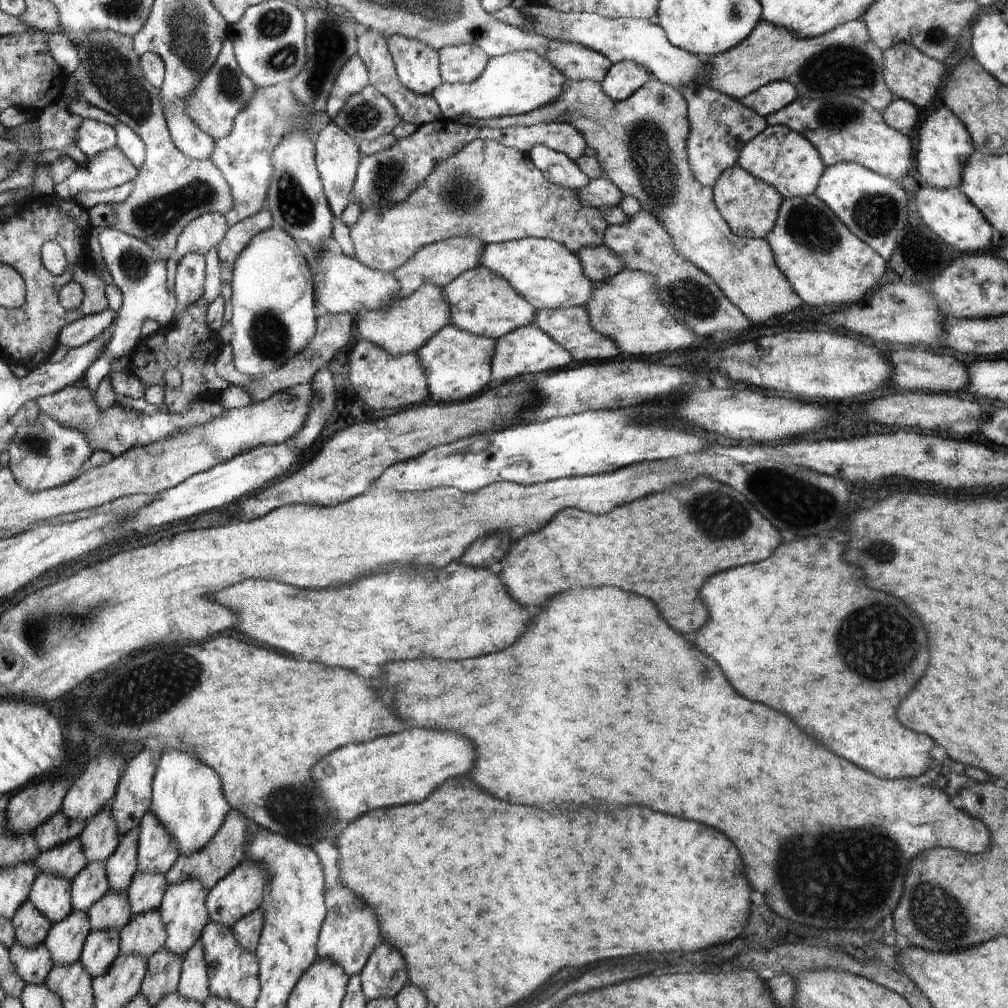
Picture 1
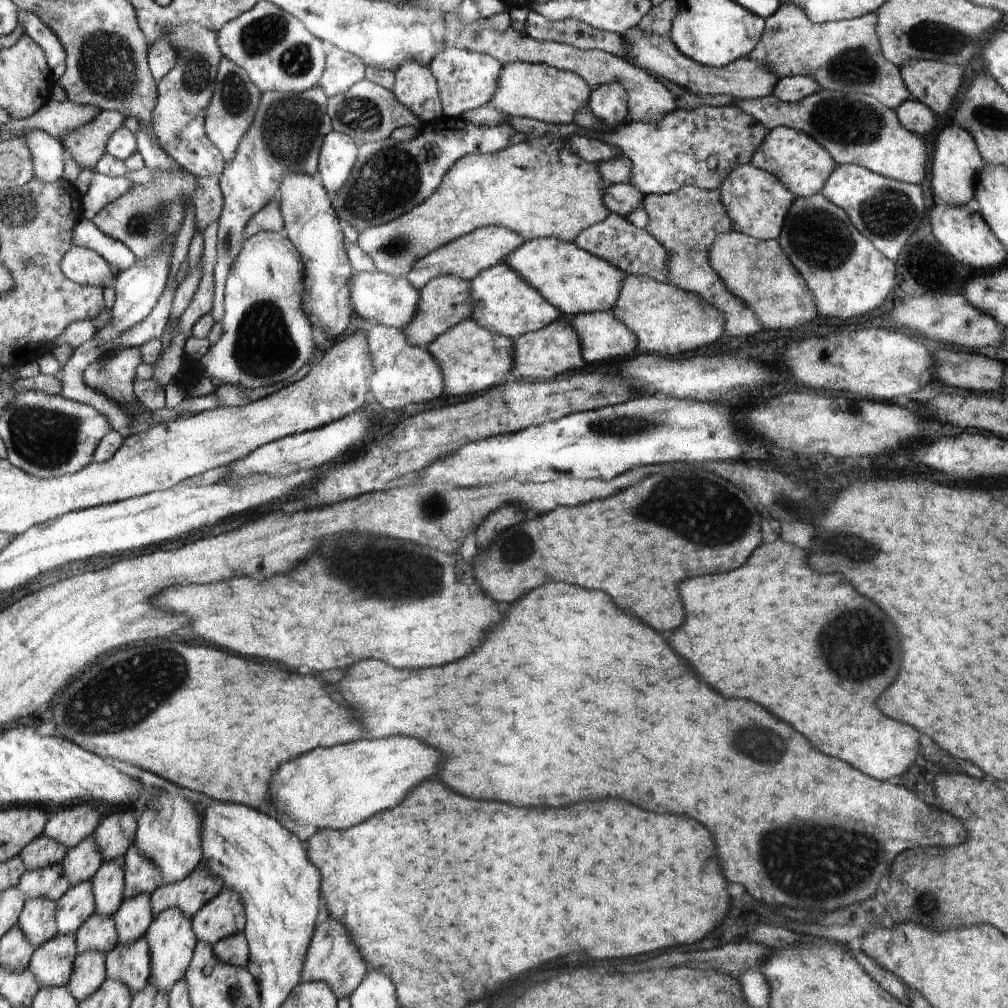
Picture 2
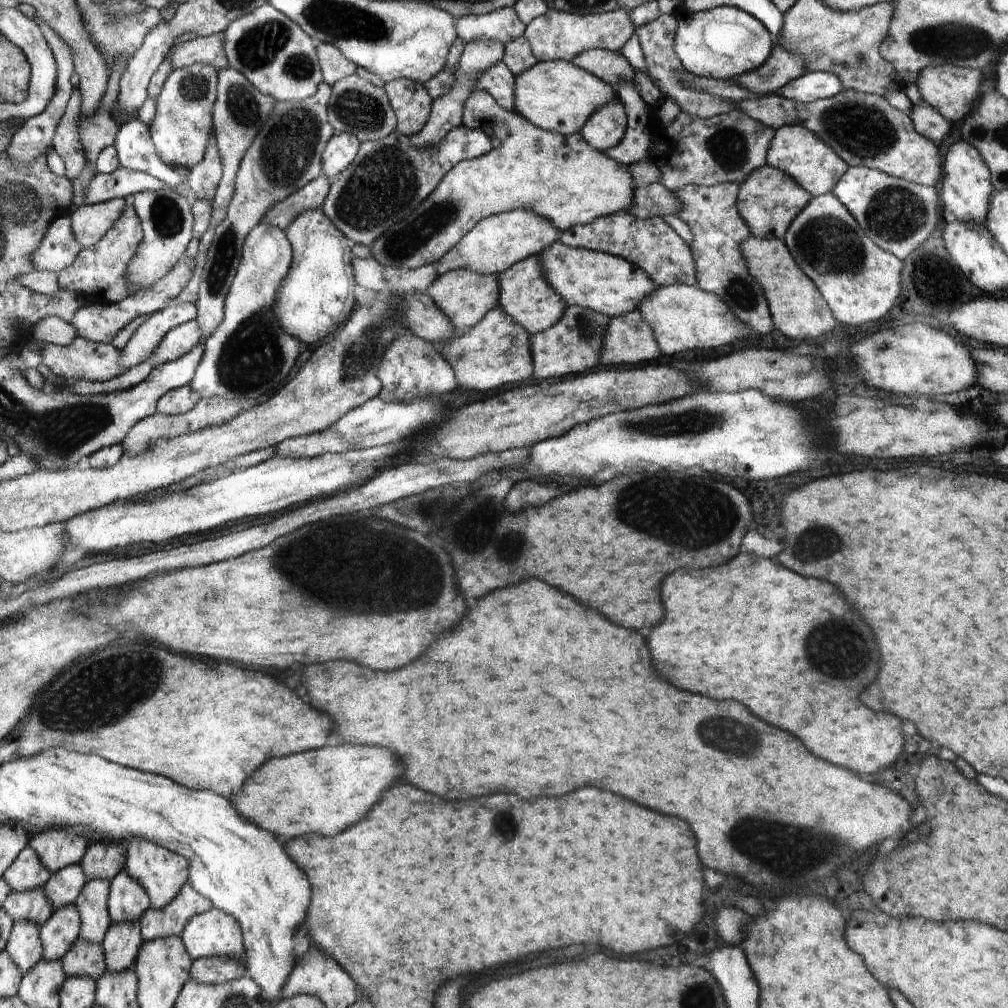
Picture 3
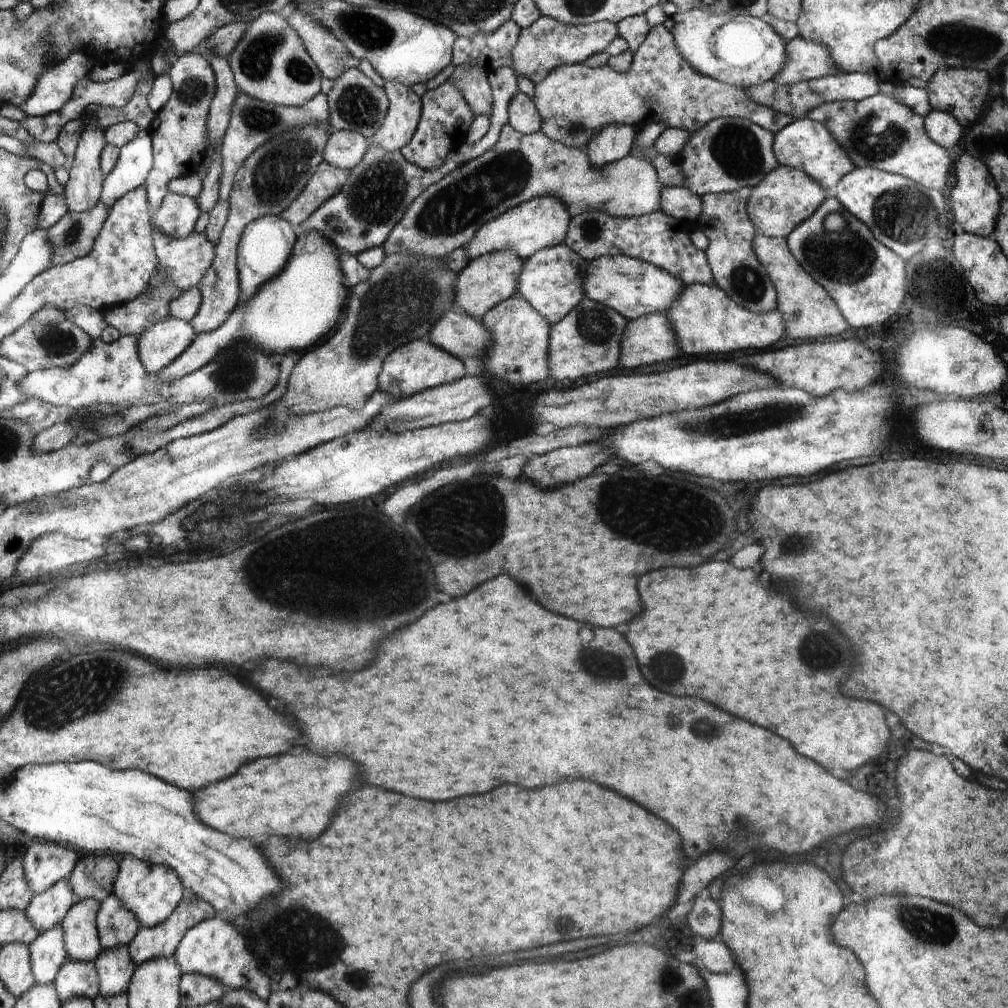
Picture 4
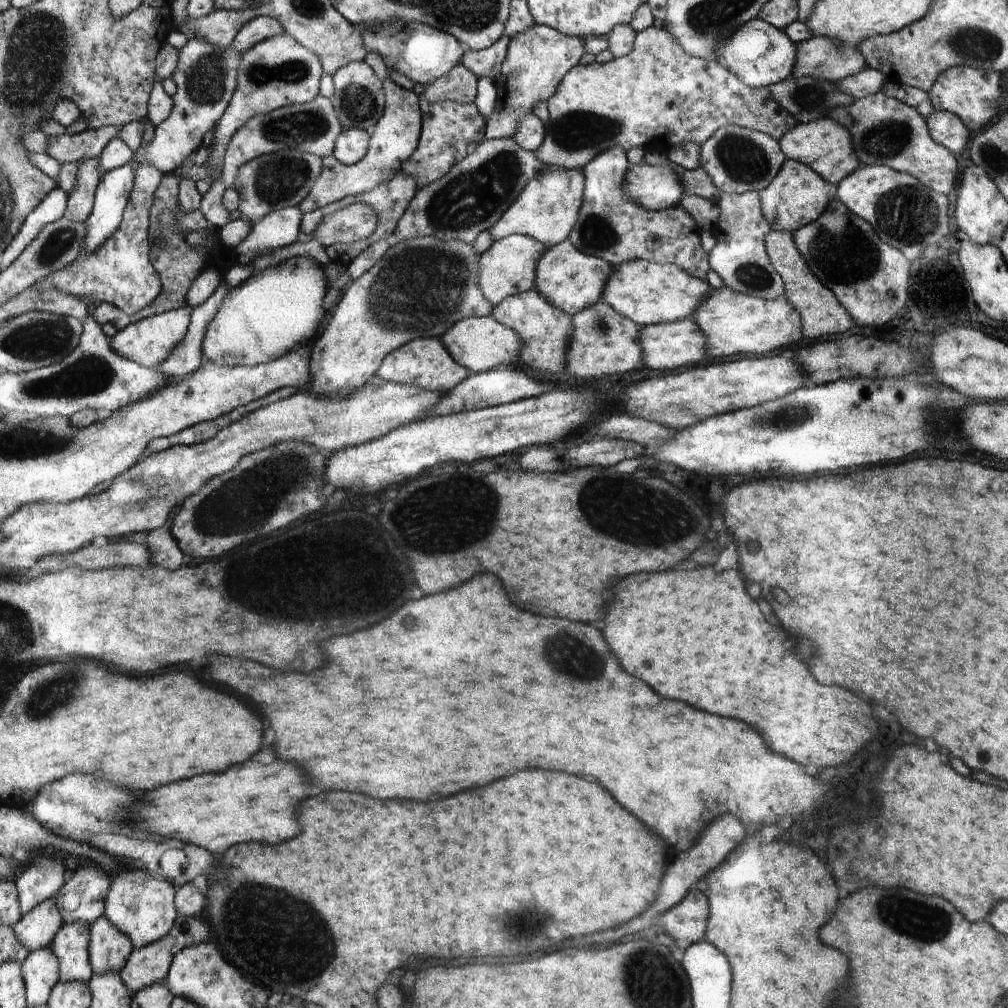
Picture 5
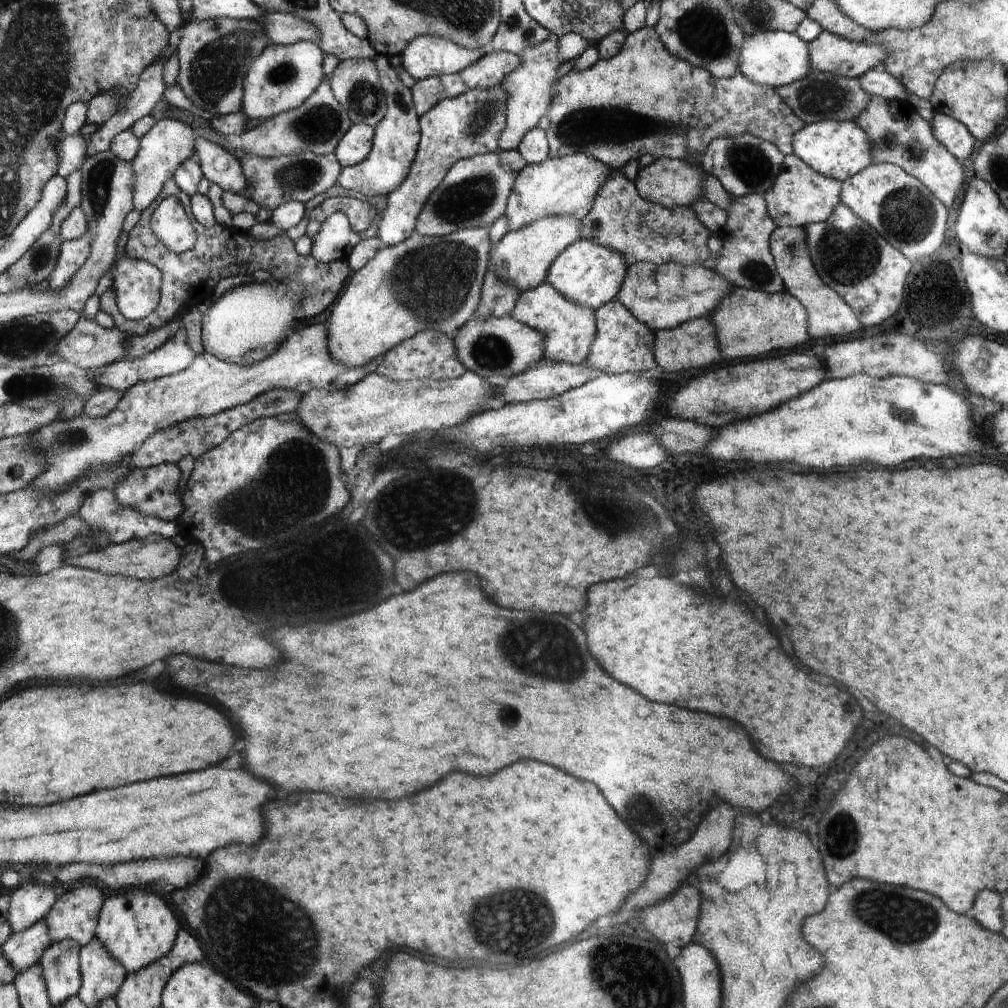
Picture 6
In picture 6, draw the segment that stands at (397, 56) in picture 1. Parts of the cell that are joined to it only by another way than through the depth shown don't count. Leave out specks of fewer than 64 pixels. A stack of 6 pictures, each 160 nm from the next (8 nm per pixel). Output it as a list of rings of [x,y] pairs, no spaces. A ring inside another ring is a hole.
[[[378,54],[374,57],[379,66],[381,86],[384,94],[387,95],[386,116],[375,126],[371,152],[358,165],[343,167],[336,185],[346,190],[356,190],[368,197],[386,197],[406,180],[411,164],[418,156],[422,130],[419,126],[419,115],[415,109],[412,90],[402,83],[388,57]]]

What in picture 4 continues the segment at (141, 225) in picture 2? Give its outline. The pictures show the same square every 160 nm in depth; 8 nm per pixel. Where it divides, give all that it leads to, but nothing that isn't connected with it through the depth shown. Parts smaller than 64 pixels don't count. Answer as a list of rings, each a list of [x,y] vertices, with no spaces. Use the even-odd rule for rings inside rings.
[[[99,200],[90,210],[81,213],[68,211],[51,226],[47,230],[51,244],[51,266],[86,257],[94,249],[108,213],[107,206]]]

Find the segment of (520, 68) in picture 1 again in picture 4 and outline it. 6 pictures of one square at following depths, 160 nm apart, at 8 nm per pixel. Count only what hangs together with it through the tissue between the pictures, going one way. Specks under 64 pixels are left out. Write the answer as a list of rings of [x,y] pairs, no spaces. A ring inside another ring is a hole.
[[[663,24],[650,29],[645,41],[633,53],[631,69],[627,73],[620,72],[608,64],[595,68],[588,67],[583,62],[560,65],[535,84],[532,100],[541,118],[539,129],[548,135],[548,138],[556,139],[568,147],[580,147],[582,150],[586,148],[592,136],[611,124],[633,126],[639,131],[647,122],[662,119],[669,128],[691,133],[702,129],[707,122],[717,118],[736,117],[748,119],[776,134],[793,121],[788,115],[755,103],[746,89],[717,81],[694,70],[687,59],[680,54],[671,31]]]

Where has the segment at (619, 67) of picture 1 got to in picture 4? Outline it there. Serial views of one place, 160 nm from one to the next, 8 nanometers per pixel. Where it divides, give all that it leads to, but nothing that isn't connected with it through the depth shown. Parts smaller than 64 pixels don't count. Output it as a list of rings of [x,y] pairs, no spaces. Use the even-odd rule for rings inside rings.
[[[611,124],[589,140],[586,150],[591,165],[601,167],[631,154],[637,130],[633,126]]]

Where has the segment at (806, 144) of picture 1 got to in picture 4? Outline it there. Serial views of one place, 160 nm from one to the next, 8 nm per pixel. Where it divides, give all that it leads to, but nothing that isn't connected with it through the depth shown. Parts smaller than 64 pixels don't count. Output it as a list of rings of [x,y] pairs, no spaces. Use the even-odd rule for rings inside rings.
[[[810,117],[794,119],[774,134],[773,153],[778,165],[803,170],[828,192],[828,196],[834,196],[842,178],[856,167],[851,158],[848,158],[847,151],[831,135],[827,126],[812,120]]]

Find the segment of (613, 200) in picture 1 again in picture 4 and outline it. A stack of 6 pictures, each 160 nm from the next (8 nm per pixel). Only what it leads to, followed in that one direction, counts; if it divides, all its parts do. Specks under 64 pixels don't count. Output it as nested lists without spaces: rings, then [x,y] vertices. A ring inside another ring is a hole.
[[[662,187],[658,210],[677,219],[695,221],[701,215],[701,197],[691,193],[686,187]]]

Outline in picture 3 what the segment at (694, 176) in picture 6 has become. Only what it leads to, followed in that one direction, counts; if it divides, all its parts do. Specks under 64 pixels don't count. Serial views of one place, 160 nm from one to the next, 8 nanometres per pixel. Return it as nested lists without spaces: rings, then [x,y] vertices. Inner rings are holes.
[[[484,91],[470,94],[463,107],[467,124],[490,126],[502,145],[483,157],[456,164],[414,213],[371,244],[372,258],[382,266],[410,270],[435,264],[480,221],[516,209],[548,219],[560,234],[600,217],[627,212],[636,188],[631,172],[590,146],[580,133],[569,138],[541,129],[520,113],[501,107]]]

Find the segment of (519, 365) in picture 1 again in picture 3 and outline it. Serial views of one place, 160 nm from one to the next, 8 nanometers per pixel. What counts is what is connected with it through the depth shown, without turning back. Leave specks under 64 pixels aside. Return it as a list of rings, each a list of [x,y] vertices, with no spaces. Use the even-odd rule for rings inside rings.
[[[572,305],[564,309],[563,316],[550,329],[532,335],[531,349],[535,355],[536,380],[550,380],[550,378],[560,378],[560,376],[570,376],[570,374],[584,374],[586,370],[592,370],[596,365],[600,366],[603,336],[607,331],[608,321],[610,321],[610,318],[602,313]]]

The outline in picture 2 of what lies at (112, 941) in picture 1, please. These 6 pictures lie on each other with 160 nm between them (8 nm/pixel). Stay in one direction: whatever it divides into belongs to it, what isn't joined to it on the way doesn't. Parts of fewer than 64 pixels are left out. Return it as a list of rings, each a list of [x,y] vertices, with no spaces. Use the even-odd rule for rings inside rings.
[[[86,951],[75,958],[74,976],[67,984],[79,1002],[95,993],[108,979],[106,960],[107,954],[100,951]]]

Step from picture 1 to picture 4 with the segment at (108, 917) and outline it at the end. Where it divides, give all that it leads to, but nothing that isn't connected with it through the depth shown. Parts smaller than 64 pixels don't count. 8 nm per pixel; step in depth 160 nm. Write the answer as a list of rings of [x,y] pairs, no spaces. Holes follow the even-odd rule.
[[[72,958],[58,969],[53,985],[61,1002],[75,996],[95,999],[101,992],[95,963]]]

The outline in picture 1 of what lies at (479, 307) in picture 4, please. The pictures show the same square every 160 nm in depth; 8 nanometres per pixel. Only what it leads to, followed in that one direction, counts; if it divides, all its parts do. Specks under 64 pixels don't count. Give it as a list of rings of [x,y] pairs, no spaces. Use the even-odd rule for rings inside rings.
[[[423,284],[410,296],[398,299],[386,308],[363,310],[358,314],[357,328],[360,339],[378,345],[393,357],[399,357],[422,349],[449,322],[450,310],[443,290],[433,284]]]

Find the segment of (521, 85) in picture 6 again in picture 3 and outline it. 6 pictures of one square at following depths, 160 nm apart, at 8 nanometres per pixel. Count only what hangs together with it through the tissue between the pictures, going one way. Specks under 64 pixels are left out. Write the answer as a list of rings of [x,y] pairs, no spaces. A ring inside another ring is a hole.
[[[623,8],[579,15],[558,9],[550,9],[526,25],[523,32],[528,38],[534,56],[538,61],[570,61],[575,54],[590,49],[606,49],[620,52],[628,40],[636,34],[636,26],[631,16]]]

